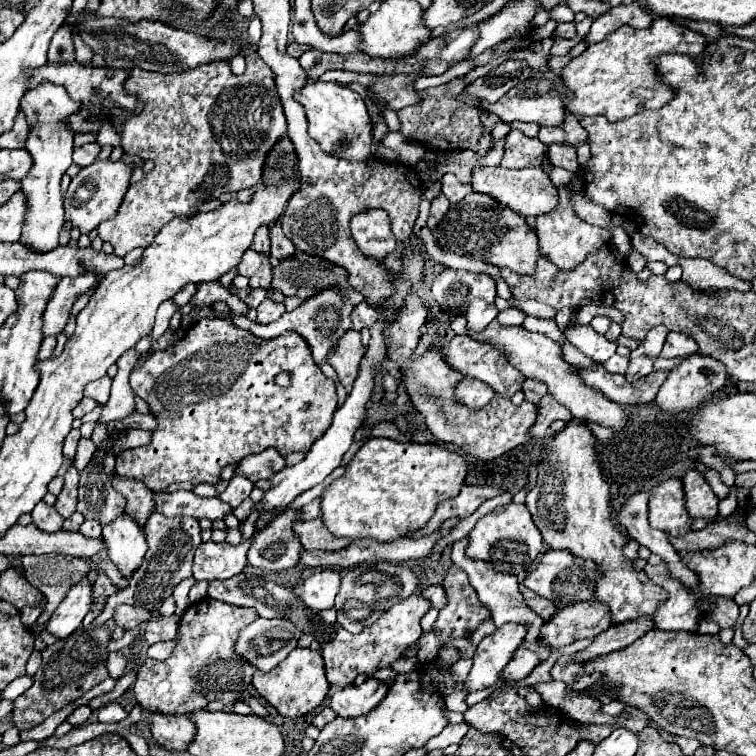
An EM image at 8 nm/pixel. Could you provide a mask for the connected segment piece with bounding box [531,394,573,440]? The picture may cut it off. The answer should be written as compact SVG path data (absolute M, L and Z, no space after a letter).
M545 394L539 400L539 416L537 416L535 426L531 428L531 436L535 440L539 440L539 438L545 436L545 432L547 432L547 428L549 428L551 422L555 422L555 420L569 422L571 418L573 416L571 416L571 412L567 408L563 408L555 398L551 398L551 394Z

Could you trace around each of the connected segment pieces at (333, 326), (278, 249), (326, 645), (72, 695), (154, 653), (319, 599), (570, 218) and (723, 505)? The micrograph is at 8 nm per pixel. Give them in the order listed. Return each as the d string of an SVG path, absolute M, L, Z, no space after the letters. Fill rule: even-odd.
M337 284L337 286L329 286L317 294L313 294L311 298L307 298L299 308L295 308L293 312L285 312L279 320L275 320L273 324L255 324L245 316L231 316L233 322L239 328L247 328L249 332L255 332L255 336L259 338L277 338L281 336L285 330L297 332L301 338L305 338L305 342L309 344L311 352L313 352L313 360L321 362L327 360L327 354L331 350L331 346L351 328L351 310L361 302L361 294L357 294L353 288L349 288L347 284Z
M279 222L271 226L269 238L271 238L271 258L275 262L281 262L283 258L291 258L291 254L295 254L295 246L285 238Z
M411 594L407 600L395 604L387 614L383 614L373 626L367 626L361 634L349 634L343 628L337 628L337 634L333 640L319 642L321 656L325 660L327 680L335 688L349 686L357 674L373 674L377 668L387 668L391 662L399 660L403 652L419 640L423 634L421 630L421 618L431 608L431 602L423 594Z
M105 626L101 628L81 628L75 634L69 634L67 638L55 642L43 652L43 664L33 676L33 686L21 694L15 700L15 710L11 714L15 726L19 730L31 730L33 726L47 720L53 712L61 710L69 702L83 696L87 690L91 690L95 684L103 682L109 674L105 668L107 660L107 642L111 640L111 634Z
M171 640L171 642L161 642L161 644L153 644L147 648L147 656L149 658L155 658L155 660L167 660L175 648L177 640Z
M321 570L313 574L303 584L303 592L301 592L303 602L307 602L307 606L311 606L317 612L333 608L335 596L339 592L339 580L341 576L335 570Z
M559 188L559 210L555 214L547 214L547 218L535 218L535 230L539 234L541 252L551 258L561 270L573 270L591 250L595 250L601 244L607 244L607 230L591 226L573 212L573 206L569 202L569 192L565 188Z
M731 489L728 497L719 501L718 504L719 514L722 517L726 517L730 515L737 507L738 499L736 497L735 491Z

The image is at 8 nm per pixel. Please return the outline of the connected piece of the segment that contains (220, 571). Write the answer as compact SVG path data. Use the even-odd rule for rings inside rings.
M245 540L239 546L229 546L227 542L201 542L199 550L195 550L195 564L193 564L193 578L195 580L227 580L239 574L247 566L247 546L253 540Z

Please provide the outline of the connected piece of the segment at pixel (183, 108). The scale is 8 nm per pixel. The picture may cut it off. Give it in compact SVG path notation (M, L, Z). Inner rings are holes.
M257 52L247 56L247 70L243 76L235 76L227 62L219 62L219 66L199 66L199 70L187 70L187 74L151 74L145 70L131 70L125 90L145 102L145 108L137 116L123 116L121 146L125 152L135 148L141 158L153 160L155 168L129 186L117 216L97 228L99 238L109 242L117 256L125 256L137 246L149 246L157 230L177 216L197 214L197 206L205 200L219 198L223 192L253 188L261 180L267 154L287 134L287 120L277 94L275 76ZM221 140L235 142L231 152L221 148Z

